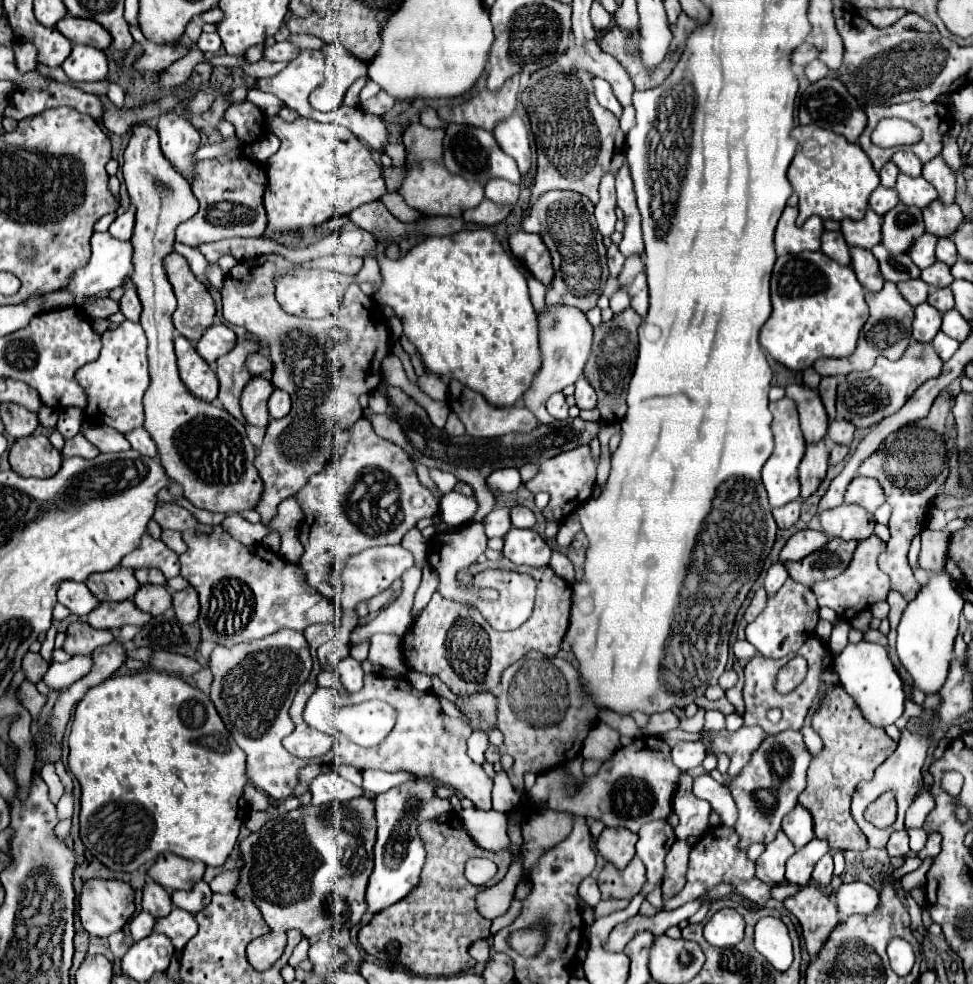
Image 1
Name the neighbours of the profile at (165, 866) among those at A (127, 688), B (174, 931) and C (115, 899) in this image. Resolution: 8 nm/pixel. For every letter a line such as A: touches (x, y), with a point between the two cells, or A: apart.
A: touches (178, 856)
B: apart
C: apart

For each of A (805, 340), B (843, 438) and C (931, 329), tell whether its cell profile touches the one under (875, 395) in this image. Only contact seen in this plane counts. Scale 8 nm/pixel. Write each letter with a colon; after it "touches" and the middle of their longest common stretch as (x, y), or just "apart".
A: apart
B: touches (846, 420)
C: touches (920, 341)

